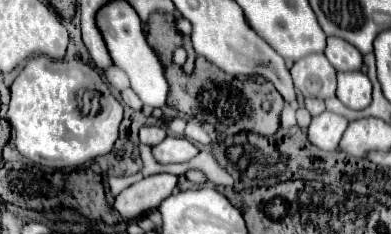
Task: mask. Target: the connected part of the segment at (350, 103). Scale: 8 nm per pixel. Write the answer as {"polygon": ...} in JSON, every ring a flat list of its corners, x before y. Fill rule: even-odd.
{"polygon":[[363,71,337,73,337,97,349,109,367,109,371,103,371,81]]}

